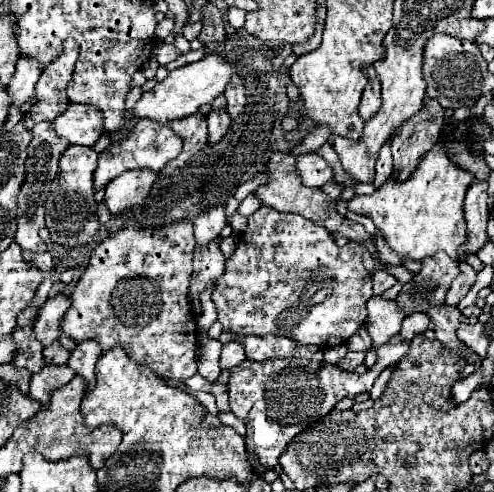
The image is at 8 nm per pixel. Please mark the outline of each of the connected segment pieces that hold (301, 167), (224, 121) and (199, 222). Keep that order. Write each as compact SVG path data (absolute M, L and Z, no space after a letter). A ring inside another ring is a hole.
M307 153L297 157L297 173L301 175L307 187L323 187L327 181L333 181L333 169L317 153Z
M223 107L219 111L211 111L207 115L207 123L209 123L209 143L213 145L215 141L219 141L225 135L225 131L227 131L227 127L231 123L231 117L229 117L227 109Z
M225 205L219 207L211 207L207 211L203 211L201 215L195 217L195 239L199 245L205 245L209 241L213 241L215 237L219 237L221 229L225 227Z

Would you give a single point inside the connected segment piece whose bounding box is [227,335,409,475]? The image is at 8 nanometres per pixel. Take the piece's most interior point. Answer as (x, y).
(276, 400)

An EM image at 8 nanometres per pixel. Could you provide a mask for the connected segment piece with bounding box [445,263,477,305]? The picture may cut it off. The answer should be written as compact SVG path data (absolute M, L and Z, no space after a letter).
M461 263L461 273L459 273L459 277L453 281L451 289L447 291L445 303L447 303L447 305L457 305L457 303L469 293L469 289L473 287L475 277L477 277L477 273L473 271L473 267L471 267L469 263Z

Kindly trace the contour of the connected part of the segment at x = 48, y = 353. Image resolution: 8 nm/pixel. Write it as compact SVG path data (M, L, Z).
M53 341L53 343L43 351L43 355L45 355L45 363L53 363L53 365L63 365L63 363L67 363L67 359L69 359L69 351L67 351L59 341Z

